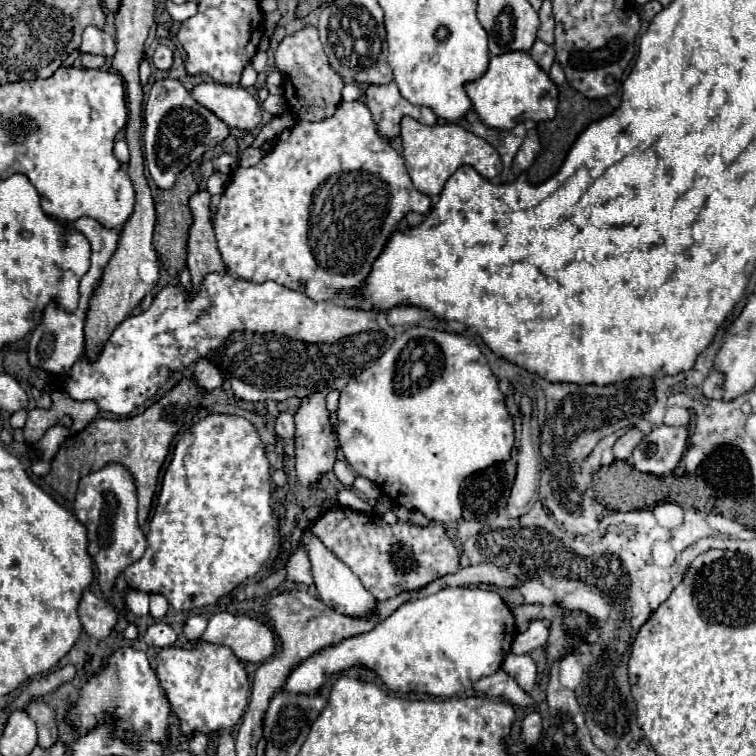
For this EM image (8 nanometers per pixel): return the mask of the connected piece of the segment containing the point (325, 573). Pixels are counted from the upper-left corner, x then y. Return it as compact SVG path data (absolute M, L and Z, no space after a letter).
M303 528L301 544L311 560L311 576L313 576L313 582L317 586L319 598L339 614L367 616L367 612L371 612L371 604L375 604L375 598L363 588L363 584L359 584L359 578L349 570L349 566L345 566L317 536L313 536L309 532L309 528Z

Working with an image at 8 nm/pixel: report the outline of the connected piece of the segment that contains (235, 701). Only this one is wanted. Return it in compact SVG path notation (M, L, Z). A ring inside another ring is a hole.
M199 640L193 648L161 648L157 652L157 676L169 694L169 702L185 736L193 730L211 734L221 728L231 728L249 704L249 674L245 664L227 646Z

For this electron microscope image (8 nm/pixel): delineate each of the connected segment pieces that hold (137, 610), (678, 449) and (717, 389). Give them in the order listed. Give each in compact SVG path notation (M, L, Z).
M129 590L127 610L131 610L133 616L147 616L149 614L149 594L139 592L139 590Z
M659 426L637 444L631 462L639 472L663 476L673 472L685 448L687 448L687 428Z
M715 370L715 372L711 372L707 378L705 378L705 382L703 382L703 394L707 396L707 398L721 398L723 396L723 380L725 380L725 376L719 372L719 370Z

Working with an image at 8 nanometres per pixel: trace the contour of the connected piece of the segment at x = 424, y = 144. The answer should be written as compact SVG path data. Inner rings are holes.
M403 118L401 140L403 140L403 158L407 164L407 172L415 188L427 196L437 196L443 190L443 184L447 182L447 178L463 164L473 166L487 180L497 178L497 174L501 172L499 152L483 138L475 136L473 132L453 122L439 122L439 124L427 126L413 118ZM493 156L495 156L495 164L493 164Z

